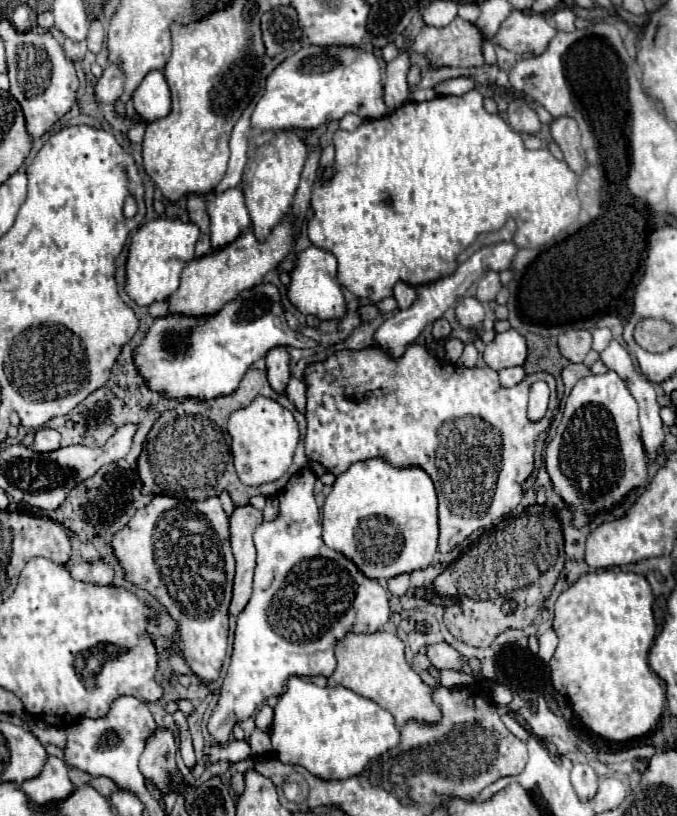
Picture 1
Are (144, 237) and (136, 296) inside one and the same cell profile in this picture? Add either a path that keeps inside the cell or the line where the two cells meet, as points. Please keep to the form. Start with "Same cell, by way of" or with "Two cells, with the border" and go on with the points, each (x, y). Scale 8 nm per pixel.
Same cell, by way of (132, 261), (133, 276)

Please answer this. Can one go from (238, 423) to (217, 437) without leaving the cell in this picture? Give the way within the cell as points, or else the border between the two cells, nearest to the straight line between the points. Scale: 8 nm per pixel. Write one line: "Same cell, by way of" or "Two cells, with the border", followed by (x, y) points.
Two cells, with the border (227, 424), (227, 432), (231, 437), (233, 464), (240, 481), (245, 485)

